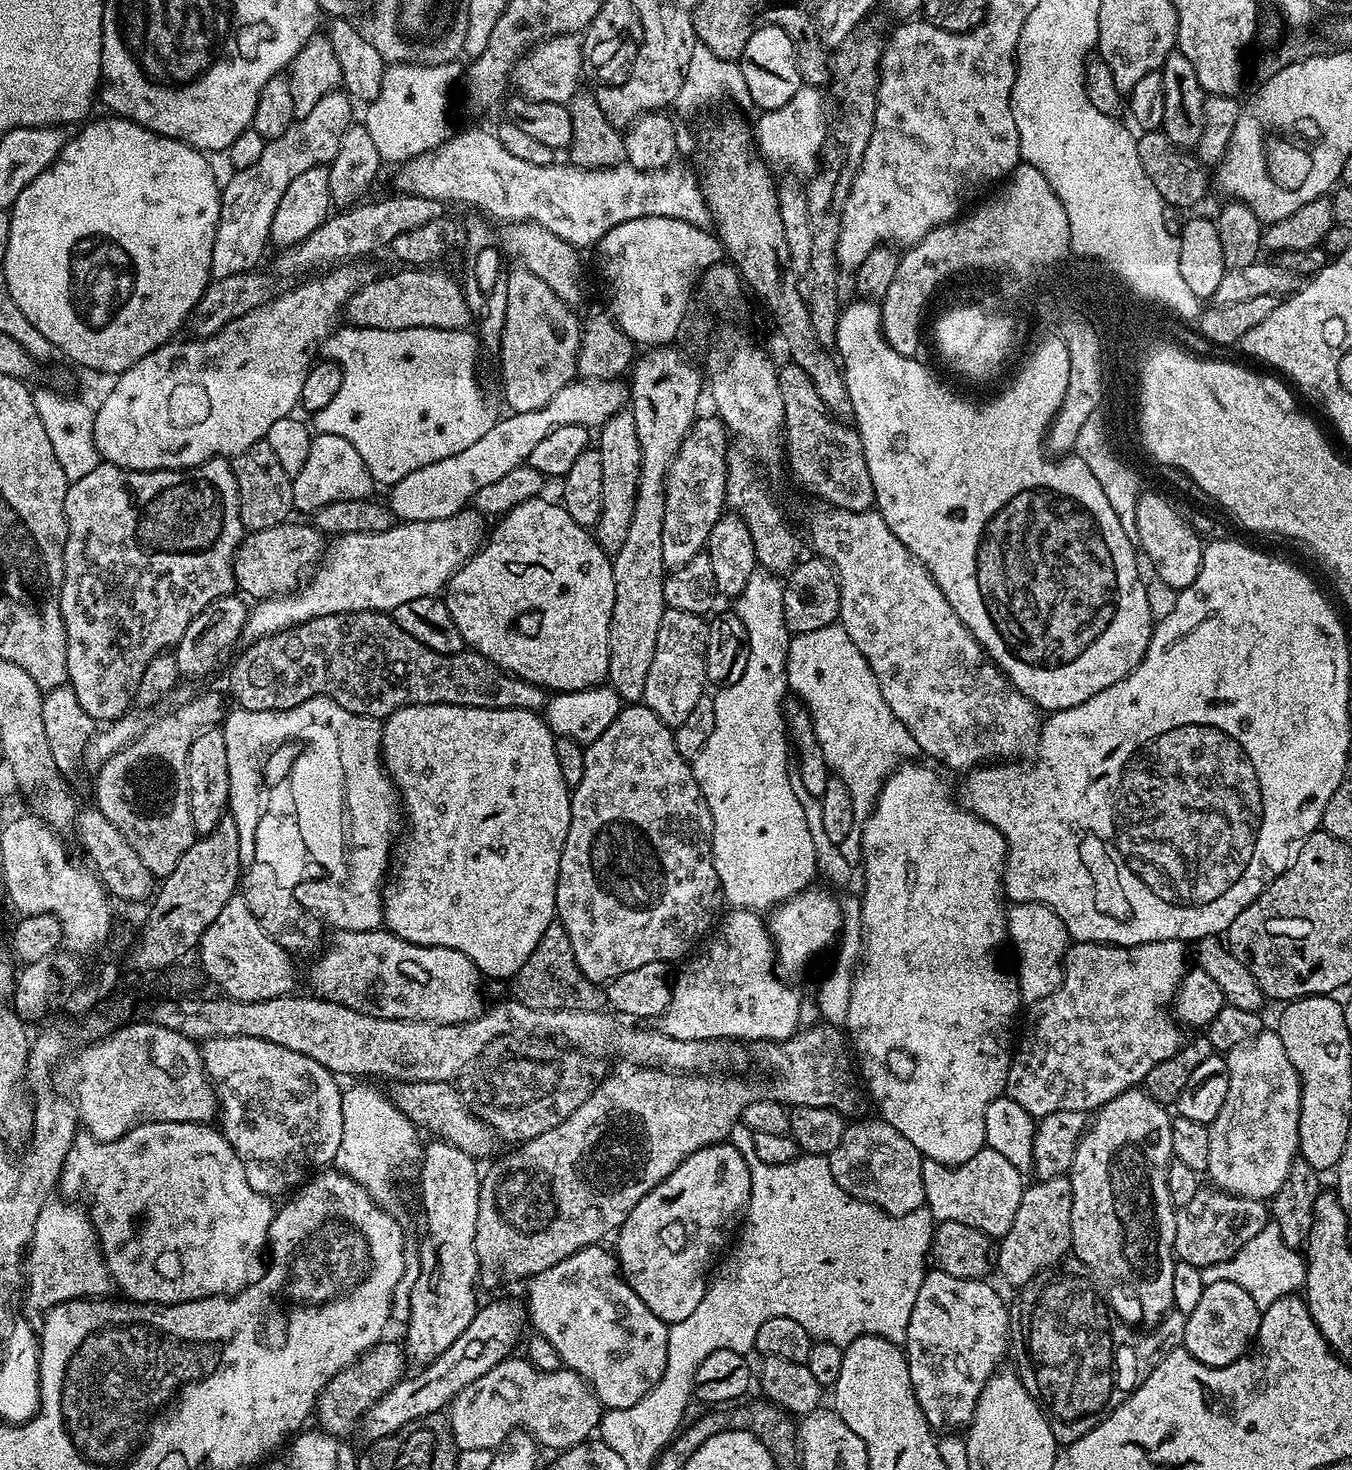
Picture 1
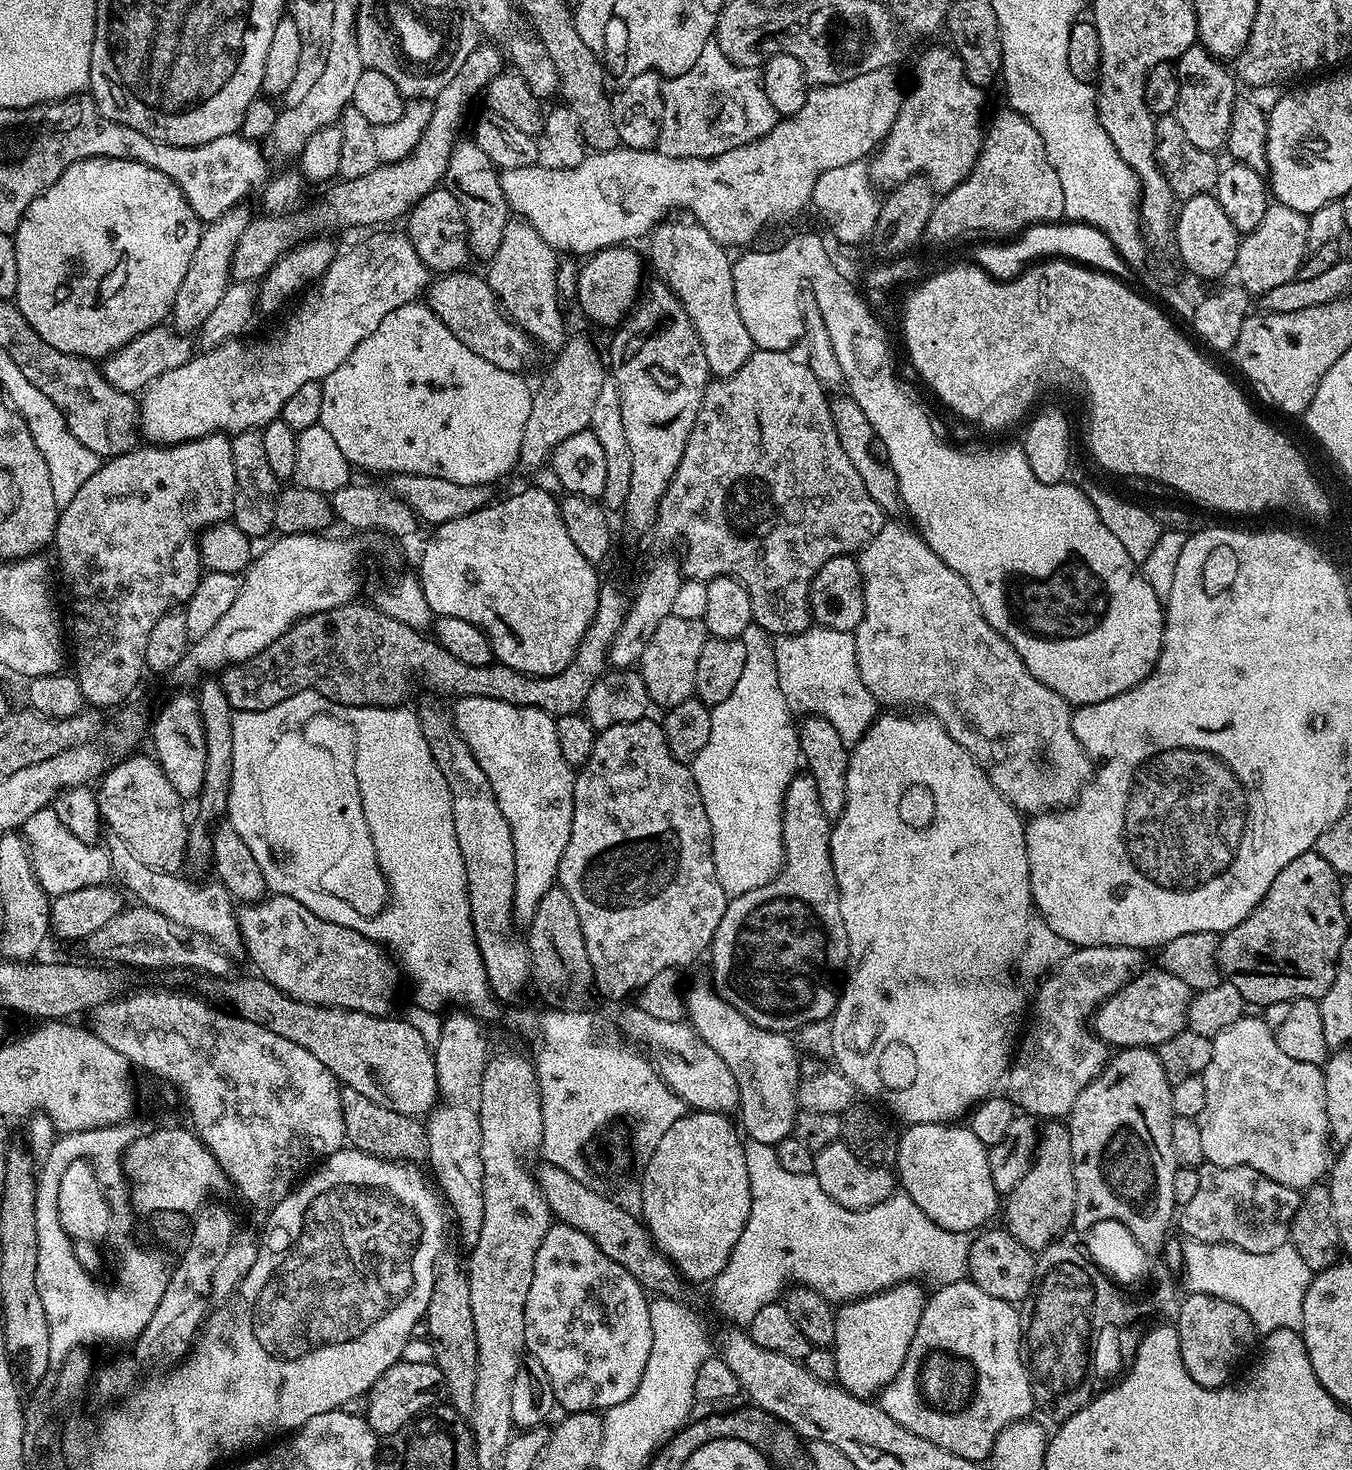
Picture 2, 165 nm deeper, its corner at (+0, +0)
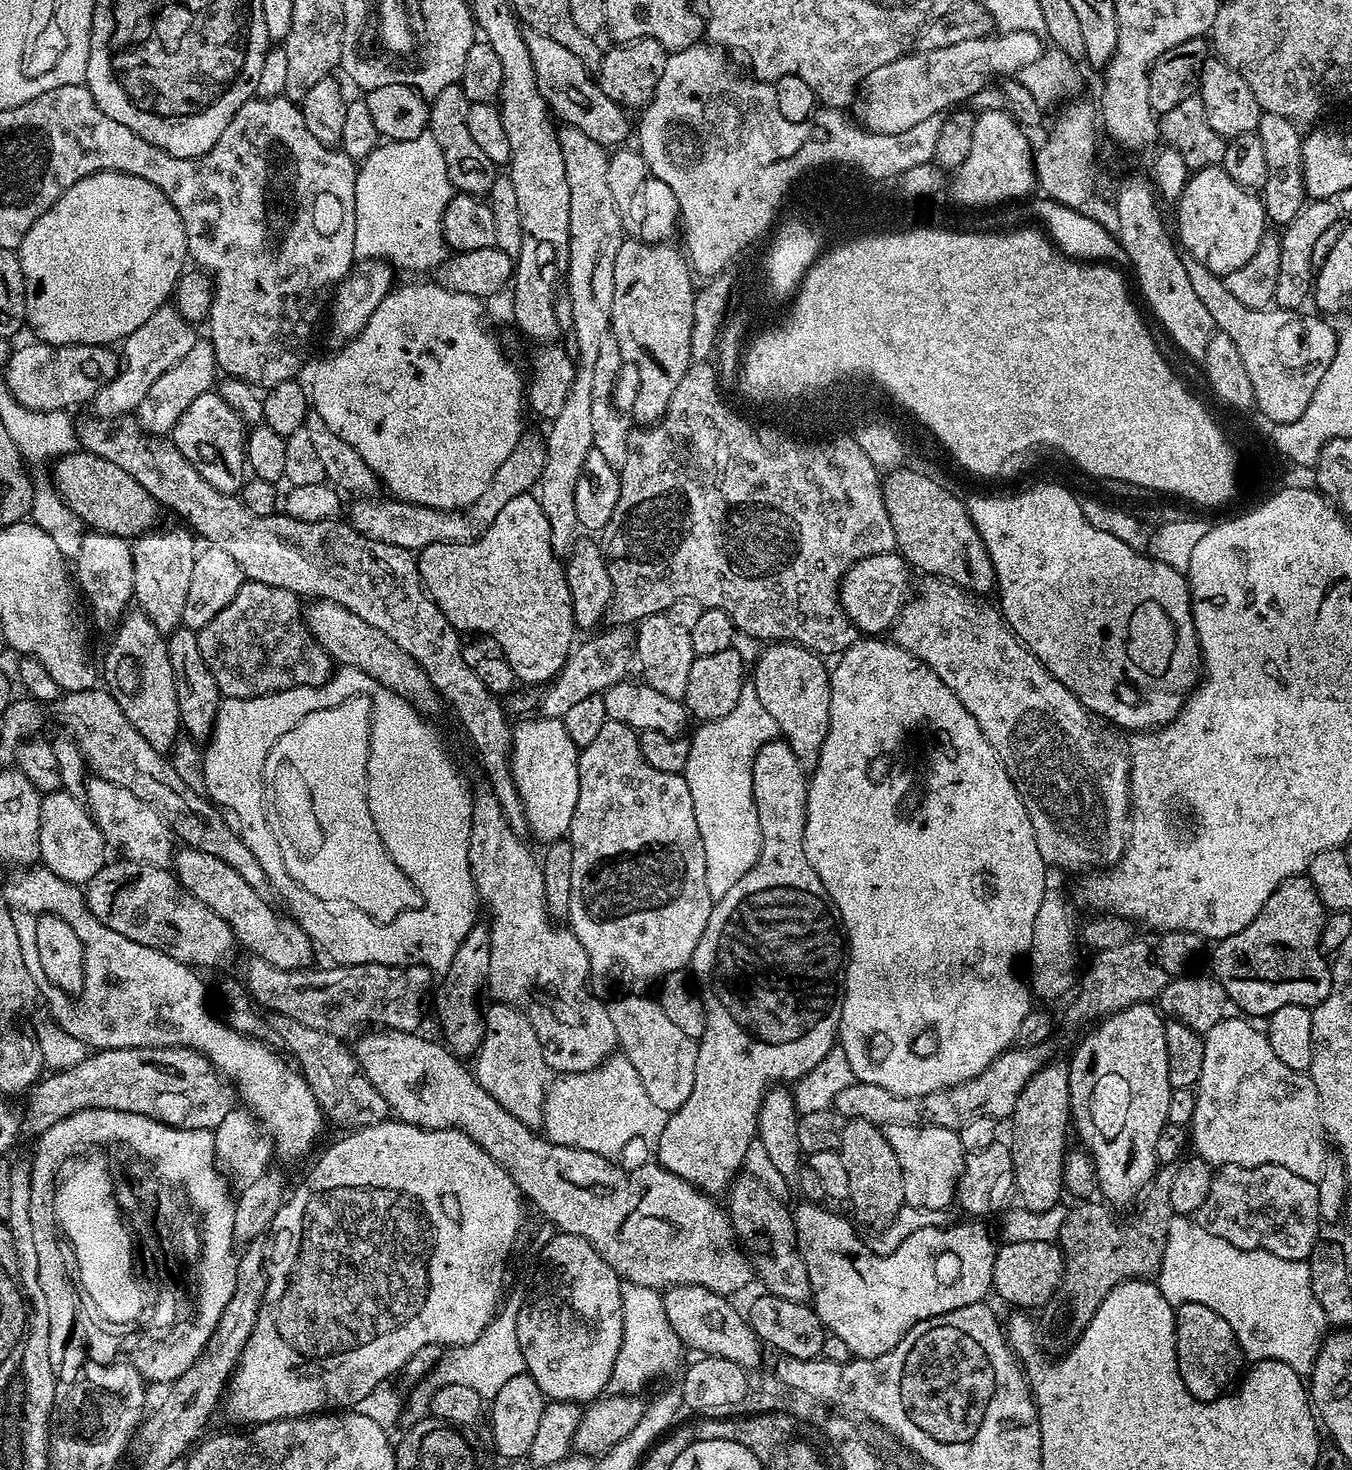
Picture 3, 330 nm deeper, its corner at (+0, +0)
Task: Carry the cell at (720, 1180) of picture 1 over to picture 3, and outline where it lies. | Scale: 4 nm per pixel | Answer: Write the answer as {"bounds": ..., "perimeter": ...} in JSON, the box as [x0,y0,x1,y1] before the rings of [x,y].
{"bounds":[654,739,846,1194],"perimeter":[[[783,739],[771,740],[754,758],[754,806],[758,806],[758,824],[762,830],[762,846],[758,862],[730,890],[726,890],[724,897],[715,901],[710,914],[710,922],[698,942],[692,955],[690,965],[691,975],[698,985],[700,999],[704,1001],[706,1010],[706,1030],[696,1046],[696,1061],[694,1062],[694,1090],[690,1090],[690,1098],[677,1112],[669,1115],[665,1129],[654,1144],[655,1159],[660,1167],[678,1174],[683,1180],[688,1180],[703,1192],[709,1194],[727,1193],[729,1184],[736,1179],[738,1173],[745,1167],[746,1150],[757,1139],[758,1114],[769,1088],[784,1080],[800,1080],[812,1073],[814,1066],[830,1054],[830,1050],[837,1047],[840,1035],[840,1019],[842,1018],[842,1002],[844,1001],[844,974],[846,971],[846,933],[844,924],[840,920],[840,911],[830,898],[826,886],[814,874],[810,862],[806,858],[804,849],[804,827],[806,826],[808,781],[806,769],[798,762],[794,750]]]}

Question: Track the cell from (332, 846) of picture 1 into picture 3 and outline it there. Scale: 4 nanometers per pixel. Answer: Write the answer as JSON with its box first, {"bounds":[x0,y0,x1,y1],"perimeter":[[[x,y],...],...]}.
{"bounds":[264,696,424,924],"perimeter":[[[351,696],[338,706],[330,706],[326,710],[314,710],[294,726],[270,750],[266,758],[264,770],[296,770],[306,786],[306,796],[310,804],[312,822],[316,828],[314,834],[304,834],[304,820],[298,816],[286,816],[284,804],[286,800],[274,800],[274,796],[264,794],[265,809],[268,812],[270,828],[274,830],[274,838],[282,850],[282,859],[290,877],[298,885],[310,890],[314,898],[331,902],[336,906],[357,908],[371,920],[379,924],[390,923],[399,915],[418,909],[424,904],[414,882],[395,865],[393,858],[385,850],[382,839],[374,826],[374,818],[370,818],[368,805],[368,754],[372,742],[372,700],[369,696]]]}

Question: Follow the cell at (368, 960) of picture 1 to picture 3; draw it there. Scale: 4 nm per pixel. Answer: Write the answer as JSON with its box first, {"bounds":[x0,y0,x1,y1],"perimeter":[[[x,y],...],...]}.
{"bounds":[174,846,314,970],"perimeter":[[[187,846],[181,847],[181,849],[181,852],[179,849],[174,856],[174,871],[177,880],[185,890],[194,894],[194,898],[198,898],[198,902],[210,906],[210,910],[214,910],[214,914],[218,914],[218,918],[222,918],[222,922],[226,922],[226,926],[232,928],[241,949],[248,948],[244,950],[247,950],[251,955],[260,956],[266,962],[270,962],[270,966],[282,970],[307,968],[313,963],[314,945],[311,938],[296,925],[295,920],[287,915],[284,915],[285,917],[279,916],[263,900],[265,897],[256,892],[254,886],[250,886],[250,882],[246,882],[246,878],[242,878],[242,874],[234,874],[234,870],[230,870],[230,866],[226,866],[226,862],[222,862],[222,858],[214,858],[214,854],[202,854],[202,850]]]}

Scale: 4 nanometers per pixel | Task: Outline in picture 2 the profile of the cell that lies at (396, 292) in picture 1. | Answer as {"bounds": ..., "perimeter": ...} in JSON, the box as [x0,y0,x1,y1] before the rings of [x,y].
{"bounds":[426,271,533,373],"perimeter":[[[468,271],[437,275],[426,289],[428,308],[434,310],[434,314],[446,322],[450,334],[454,334],[458,342],[470,346],[474,354],[486,358],[486,362],[494,362],[498,370],[523,373],[532,356],[533,341],[514,321],[508,319],[487,279]]]}

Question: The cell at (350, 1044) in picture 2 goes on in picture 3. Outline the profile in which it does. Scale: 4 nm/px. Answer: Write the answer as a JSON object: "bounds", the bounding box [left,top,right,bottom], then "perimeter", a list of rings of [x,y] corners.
{"bounds":[354,1030,754,1297],"perimeter":[[[368,1030],[363,1033],[355,1041],[354,1055],[357,1063],[360,1064],[360,1070],[374,1086],[374,1090],[378,1090],[378,1094],[382,1094],[382,1098],[386,1098],[389,1109],[394,1113],[395,1119],[404,1121],[405,1124],[413,1124],[419,1128],[459,1128],[462,1134],[466,1134],[476,1143],[479,1148],[486,1150],[486,1154],[490,1154],[490,1158],[494,1158],[494,1162],[498,1162],[507,1169],[510,1178],[520,1189],[521,1193],[553,1224],[556,1230],[561,1232],[569,1232],[572,1235],[577,1235],[578,1238],[584,1238],[586,1242],[595,1248],[598,1254],[609,1263],[614,1269],[621,1281],[637,1284],[638,1286],[646,1286],[663,1290],[672,1287],[673,1284],[697,1284],[698,1286],[706,1286],[706,1290],[714,1290],[718,1294],[731,1297],[732,1292],[740,1292],[748,1283],[753,1283],[754,1269],[751,1260],[742,1251],[741,1245],[736,1239],[736,1233],[732,1231],[732,1222],[728,1218],[727,1211],[723,1207],[720,1208],[715,1204],[713,1197],[709,1193],[703,1192],[701,1188],[696,1187],[688,1180],[683,1180],[670,1170],[660,1167],[659,1163],[651,1162],[652,1164],[644,1164],[641,1168],[632,1168],[627,1172],[624,1168],[619,1168],[609,1157],[599,1156],[596,1153],[591,1153],[590,1150],[574,1149],[570,1146],[555,1145],[554,1142],[545,1139],[543,1135],[537,1134],[533,1129],[528,1128],[518,1118],[508,1113],[506,1109],[498,1104],[482,1088],[476,1080],[475,1075],[471,1071],[468,1072],[463,1068],[461,1061],[453,1056],[448,1051],[443,1043],[435,1044],[432,1040],[427,1040],[426,1037],[420,1036],[416,1032],[394,1032],[391,1030]]]}

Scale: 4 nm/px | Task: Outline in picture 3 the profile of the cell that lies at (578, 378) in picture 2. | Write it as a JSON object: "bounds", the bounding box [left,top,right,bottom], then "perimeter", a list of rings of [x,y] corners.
{"bounds":[347,435,546,554],"perimeter":[[[521,435],[518,446],[514,446],[510,458],[506,458],[506,462],[502,462],[502,466],[498,466],[498,474],[494,474],[490,486],[486,486],[486,491],[479,496],[478,502],[474,502],[468,508],[462,508],[455,512],[443,512],[437,508],[430,508],[421,504],[407,504],[405,500],[395,498],[387,498],[388,500],[380,500],[381,498],[356,498],[351,501],[352,505],[349,508],[347,505],[347,523],[351,524],[354,530],[358,530],[358,534],[362,534],[366,538],[374,538],[374,542],[386,542],[390,546],[405,548],[406,551],[413,554],[419,553],[420,549],[431,544],[468,544],[472,540],[477,540],[492,525],[494,518],[498,518],[498,513],[506,506],[506,502],[531,493],[539,485],[542,466],[546,462],[544,445],[545,441],[541,437],[539,440],[536,436]]]}

